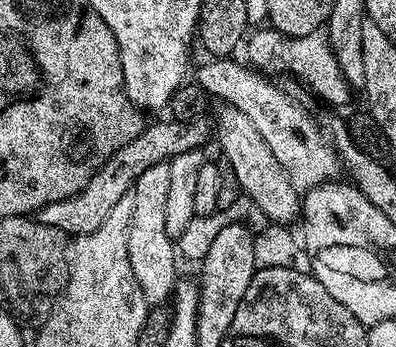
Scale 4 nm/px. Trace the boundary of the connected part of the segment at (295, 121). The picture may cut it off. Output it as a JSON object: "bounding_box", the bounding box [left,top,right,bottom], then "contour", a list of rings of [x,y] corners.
{"bounding_box":[195,57,341,192],"contour":[[[232,57],[211,58],[207,60],[195,76],[210,97],[234,105],[255,125],[264,142],[275,155],[275,160],[283,166],[291,184],[299,192],[306,192],[314,186],[336,179],[341,172],[340,156],[326,139],[318,121],[289,94],[277,85],[267,81],[268,77],[245,65],[235,62]]]}

